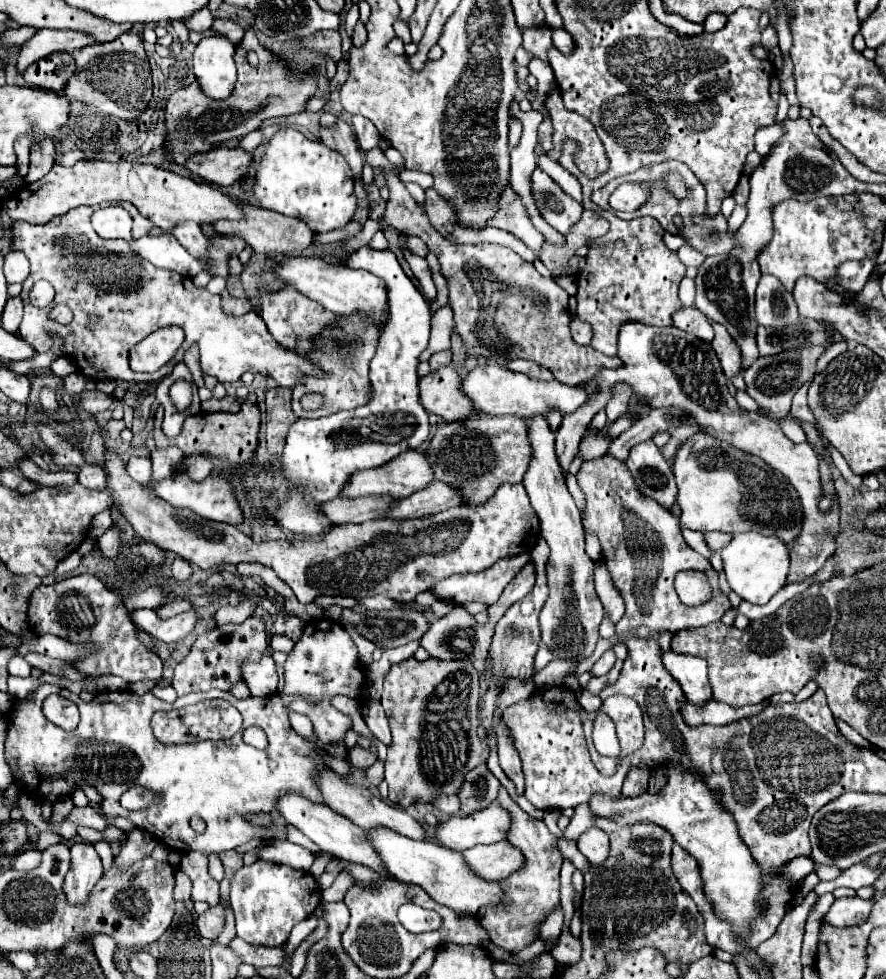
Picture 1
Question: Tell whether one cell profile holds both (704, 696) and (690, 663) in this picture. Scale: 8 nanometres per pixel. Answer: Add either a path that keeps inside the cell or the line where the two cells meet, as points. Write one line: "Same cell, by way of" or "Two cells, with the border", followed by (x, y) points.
Same cell, by way of (703, 696)

